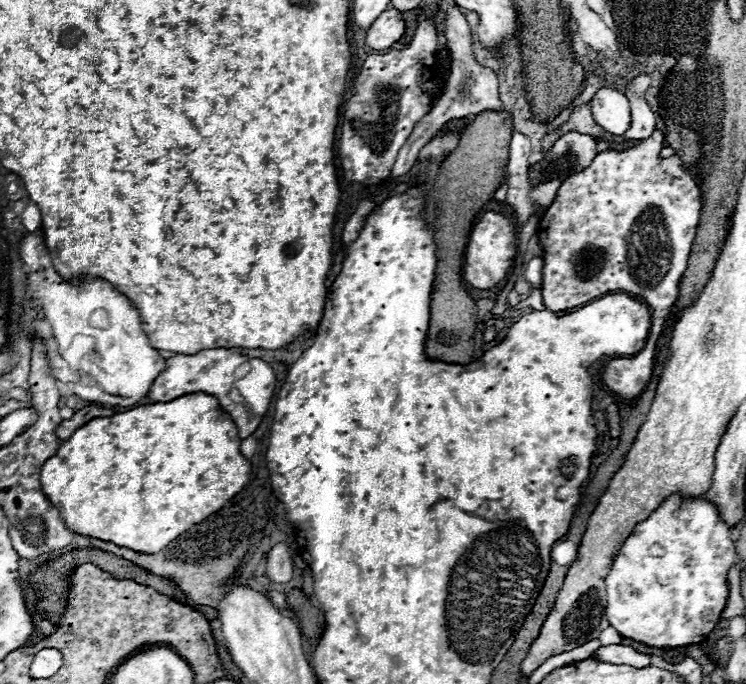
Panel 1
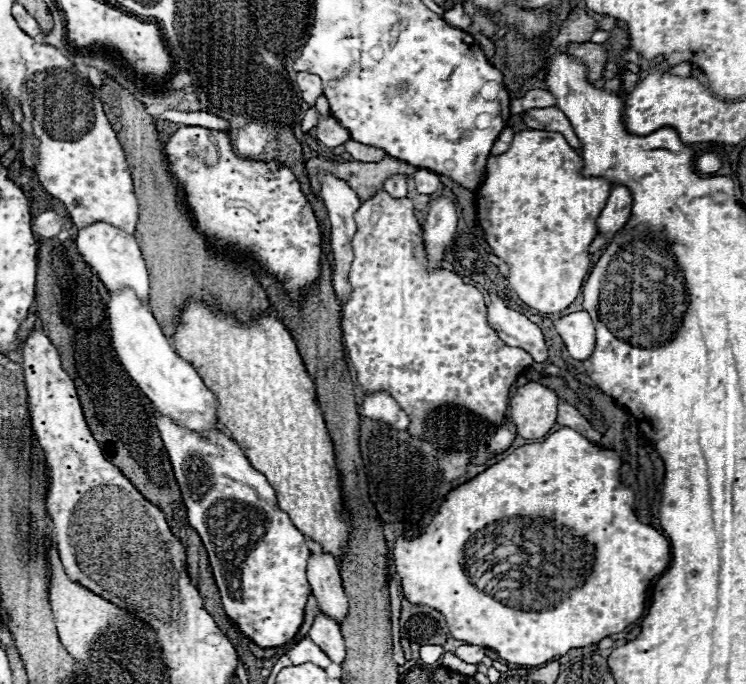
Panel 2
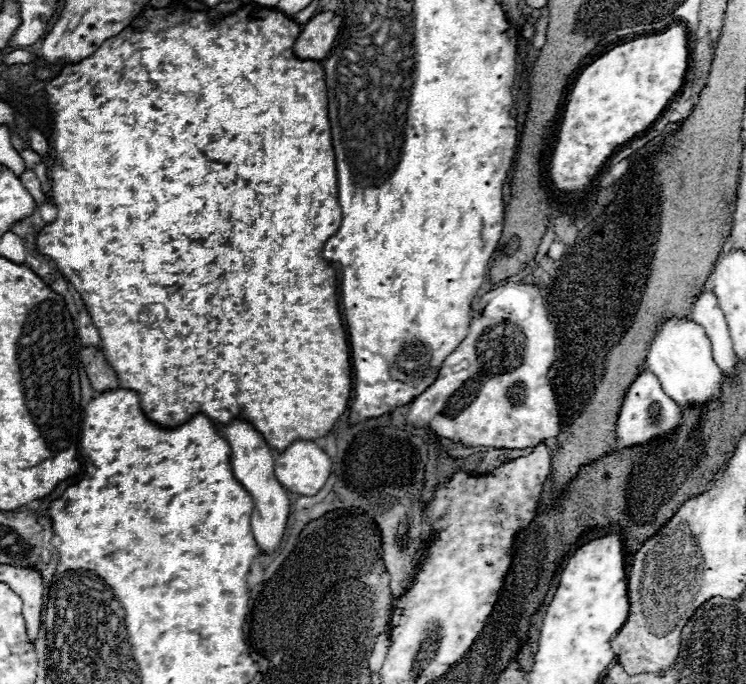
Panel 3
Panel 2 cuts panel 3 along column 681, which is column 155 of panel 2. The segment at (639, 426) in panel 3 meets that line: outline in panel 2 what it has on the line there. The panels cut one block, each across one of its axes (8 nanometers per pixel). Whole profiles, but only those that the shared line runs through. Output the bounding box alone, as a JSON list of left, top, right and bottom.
[154,410,312,648]

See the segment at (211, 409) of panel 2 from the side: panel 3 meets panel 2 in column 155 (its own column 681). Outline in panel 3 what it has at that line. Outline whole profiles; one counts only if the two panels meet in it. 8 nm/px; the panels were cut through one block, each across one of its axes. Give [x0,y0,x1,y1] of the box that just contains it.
[646,318,720,406]

